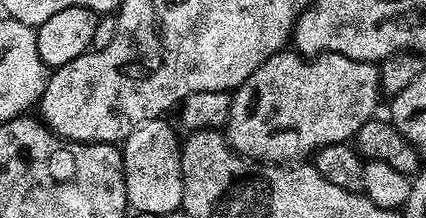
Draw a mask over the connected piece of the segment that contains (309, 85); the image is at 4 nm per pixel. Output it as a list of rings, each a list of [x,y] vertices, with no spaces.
[[[285,49],[280,51],[274,57],[270,57],[262,65],[258,65],[258,69],[254,69],[254,73],[250,73],[250,77],[241,87],[235,88],[231,92],[232,104],[230,105],[230,113],[228,114],[228,122],[226,124],[226,138],[229,145],[239,155],[245,159],[259,161],[262,163],[274,163],[277,165],[292,165],[297,161],[304,161],[307,157],[315,156],[326,145],[334,145],[335,143],[347,143],[355,140],[358,129],[362,129],[362,125],[366,125],[366,121],[370,121],[377,114],[376,106],[382,102],[380,94],[380,68],[377,64],[367,63],[366,61],[354,61],[345,55],[338,53],[330,53],[323,51],[320,55],[305,57],[295,50]]]

